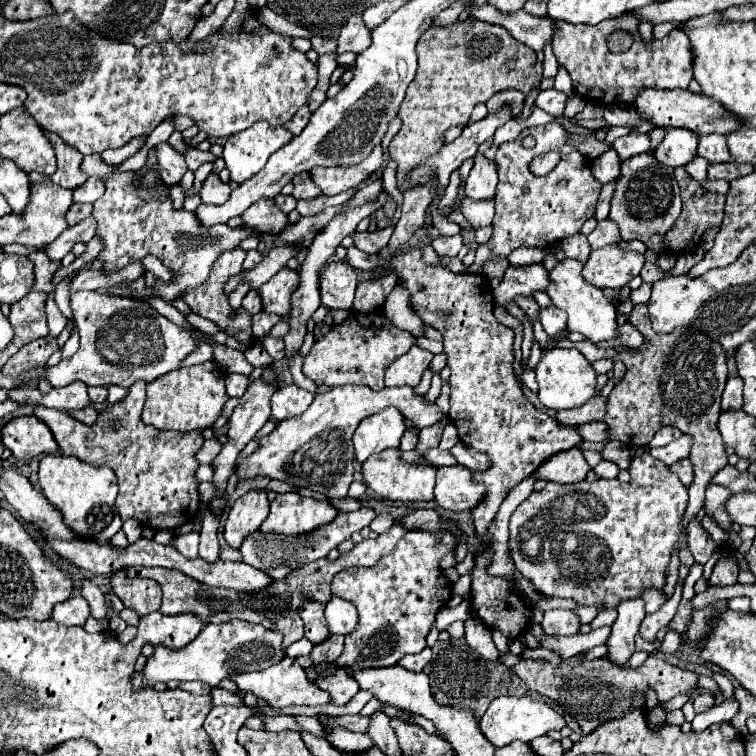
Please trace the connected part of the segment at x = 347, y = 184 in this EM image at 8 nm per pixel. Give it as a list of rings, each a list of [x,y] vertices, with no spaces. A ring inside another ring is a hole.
[[[379,144],[377,148],[373,148],[373,152],[365,160],[361,160],[361,164],[337,166],[337,168],[313,168],[309,170],[309,174],[323,194],[339,194],[347,188],[359,186],[375,170],[379,170],[381,164],[383,164],[383,152]]]

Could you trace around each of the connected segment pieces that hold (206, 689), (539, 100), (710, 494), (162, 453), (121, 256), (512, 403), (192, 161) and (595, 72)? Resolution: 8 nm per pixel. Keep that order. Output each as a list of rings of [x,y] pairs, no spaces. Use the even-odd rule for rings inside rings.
[[[199,681],[180,682],[178,686],[185,691],[197,695],[209,694],[212,690],[212,687],[210,685]]]
[[[549,88],[549,90],[543,90],[537,94],[535,98],[535,108],[541,108],[553,116],[561,116],[563,114],[563,108],[565,108],[565,102],[567,102],[567,96],[563,92],[557,92],[555,88]]]
[[[709,484],[707,492],[705,492],[705,514],[709,518],[713,518],[717,522],[717,526],[723,530],[729,530],[733,524],[729,512],[725,510],[729,496],[731,496],[729,488],[721,488],[717,484]]]
[[[137,382],[129,388],[129,396],[123,402],[113,404],[99,414],[95,426],[87,426],[67,412],[45,406],[37,406],[33,416],[39,416],[39,420],[51,428],[61,454],[77,456],[79,460],[93,466],[105,464],[117,474],[119,496],[115,504],[121,520],[135,518],[141,526],[153,530],[175,530],[181,524],[193,520],[199,512],[199,482],[195,480],[199,462],[193,454],[201,448],[203,436],[201,432],[161,432],[143,424],[143,402],[145,382]],[[109,420],[117,420],[119,428],[113,428]]]
[[[85,156],[81,164],[83,172],[87,176],[101,174],[107,182],[105,194],[93,204],[93,216],[97,218],[97,234],[103,238],[103,252],[99,258],[105,262],[105,272],[115,272],[125,268],[127,264],[145,258],[147,254],[155,254],[175,276],[173,284],[163,284],[157,280],[159,296],[169,302],[173,298],[181,298],[185,288],[199,286],[207,280],[211,266],[215,258],[231,248],[237,248],[243,238],[253,236],[255,230],[251,228],[229,228],[227,224],[217,224],[211,228],[205,228],[197,222],[193,212],[179,210],[175,212],[171,208],[171,200],[165,202],[151,200],[143,202],[139,198],[139,186],[133,182],[133,172],[117,172],[117,166],[107,166],[101,162],[99,156]]]
[[[351,246],[347,260],[357,270],[393,270],[399,284],[411,294],[411,308],[427,326],[443,334],[447,366],[451,368],[449,418],[459,430],[461,442],[485,452],[493,462],[489,470],[473,472],[473,478],[487,488],[481,504],[471,510],[477,534],[485,534],[509,490],[531,476],[553,454],[581,444],[581,436],[575,426],[559,426],[557,420],[537,410],[523,396],[521,384],[513,374],[514,332],[493,316],[493,294],[487,276],[471,272],[453,274],[445,266],[425,264],[421,248],[409,248],[397,256],[389,256],[367,254]]]
[[[189,148],[187,154],[185,154],[185,162],[187,162],[187,166],[189,166],[191,172],[195,172],[201,164],[205,164],[205,162],[215,162],[215,160],[217,160],[217,158],[215,158],[211,152],[201,152],[201,150],[197,150],[197,148]]]
[[[631,12],[621,14],[617,20],[603,20],[601,24],[597,24],[597,28],[589,28],[585,24],[575,26],[557,20],[553,34],[553,54],[559,66],[569,72],[573,90],[589,102],[609,100],[601,104],[633,104],[633,100],[641,94],[643,88],[685,90],[693,80],[693,54],[687,34],[683,34],[681,30],[673,30],[661,40],[653,38],[651,42],[645,42],[639,36],[639,20]],[[617,30],[625,30],[635,36],[633,46],[621,54],[613,54],[607,50],[607,36]]]

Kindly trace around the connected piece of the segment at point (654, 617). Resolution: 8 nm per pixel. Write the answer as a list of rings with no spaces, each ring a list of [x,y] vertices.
[[[678,581],[675,586],[675,594],[657,612],[645,616],[645,620],[641,622],[641,628],[639,628],[639,632],[641,632],[643,638],[655,640],[655,634],[659,634],[661,628],[669,626],[669,622],[671,622],[677,606],[679,606],[679,600],[682,598],[682,587],[683,583]]]

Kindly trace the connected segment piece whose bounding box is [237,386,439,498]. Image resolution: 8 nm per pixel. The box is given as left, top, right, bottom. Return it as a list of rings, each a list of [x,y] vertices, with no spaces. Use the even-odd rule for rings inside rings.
[[[337,386],[325,394],[317,394],[305,414],[279,422],[269,436],[263,436],[257,448],[237,464],[237,476],[239,480],[267,476],[273,480],[283,480],[291,486],[321,492],[327,498],[345,498],[353,482],[351,436],[363,418],[387,406],[395,406],[419,428],[439,422],[433,420],[433,406],[429,406],[423,396],[415,396],[409,386],[383,388],[381,392],[367,386]]]

